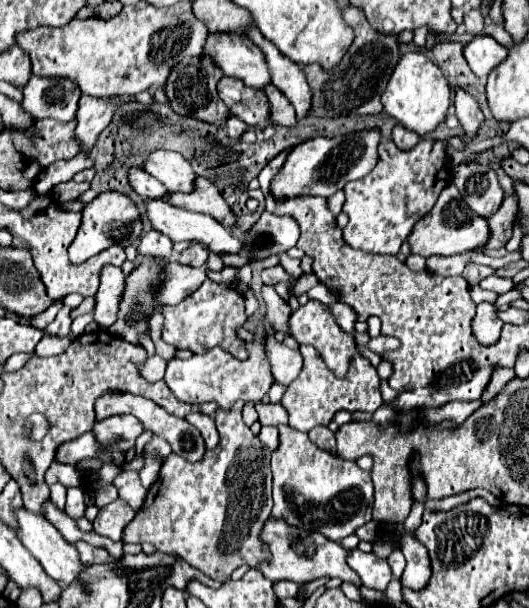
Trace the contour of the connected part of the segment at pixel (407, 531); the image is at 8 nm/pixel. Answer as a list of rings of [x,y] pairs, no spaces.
[[[425,482],[422,492],[424,492],[424,500],[414,500],[421,502],[416,502],[416,504],[412,506],[412,512],[410,512],[408,518],[404,520],[404,524],[402,524],[404,530],[402,530],[402,540],[400,540],[400,550],[402,550],[404,558],[406,558],[406,568],[404,568],[404,574],[402,574],[402,586],[408,586],[408,588],[412,588],[412,590],[420,590],[420,588],[424,588],[424,584],[428,582],[428,576],[430,576],[430,558],[428,558],[428,550],[426,550],[426,548],[416,540],[416,536],[414,536],[416,528],[420,526],[422,512],[424,512],[424,504],[422,504],[422,502],[426,501]]]

